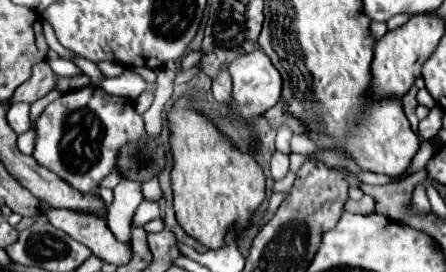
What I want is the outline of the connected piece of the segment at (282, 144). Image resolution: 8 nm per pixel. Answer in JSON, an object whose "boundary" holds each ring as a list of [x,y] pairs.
{"boundary":[[[280,127],[277,131],[277,136],[275,139],[276,150],[279,150],[287,155],[291,154],[290,150],[290,140],[293,133],[287,127]]]}

